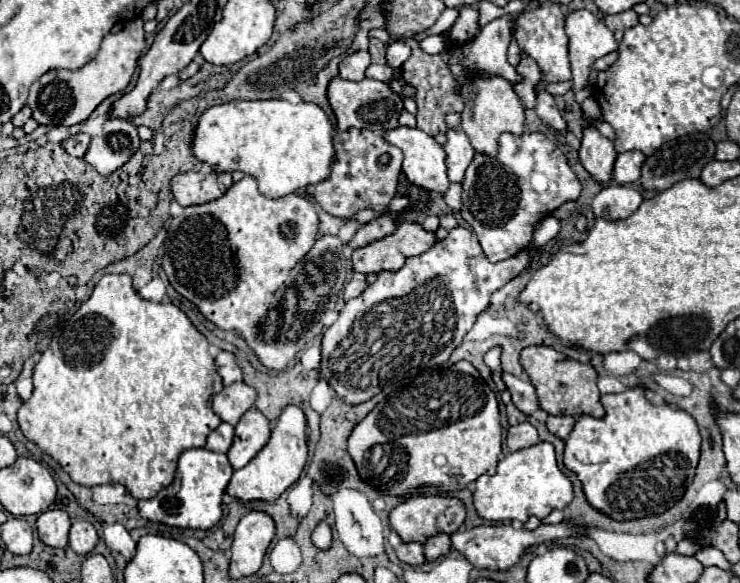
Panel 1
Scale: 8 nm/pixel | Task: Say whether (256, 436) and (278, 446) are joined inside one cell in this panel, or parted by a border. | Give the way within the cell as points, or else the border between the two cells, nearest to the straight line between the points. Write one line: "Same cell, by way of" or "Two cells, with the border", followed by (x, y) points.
Two cells, with the border (234, 470), (245, 467), (267, 445), (273, 425)

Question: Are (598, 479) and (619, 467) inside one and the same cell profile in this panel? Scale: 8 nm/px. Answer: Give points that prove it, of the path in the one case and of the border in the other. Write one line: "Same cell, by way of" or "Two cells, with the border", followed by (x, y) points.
Same cell, by way of (606, 467)

